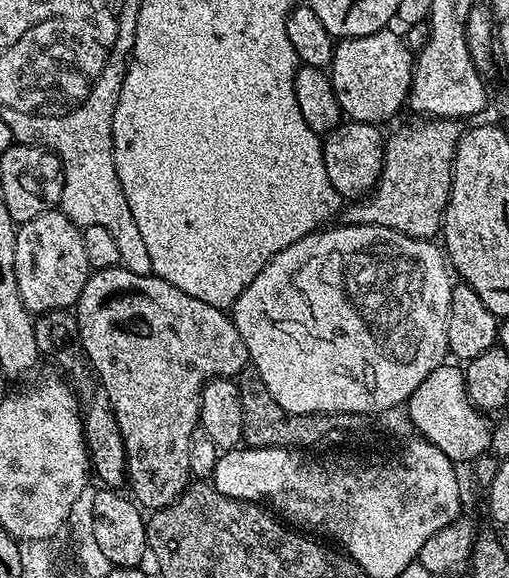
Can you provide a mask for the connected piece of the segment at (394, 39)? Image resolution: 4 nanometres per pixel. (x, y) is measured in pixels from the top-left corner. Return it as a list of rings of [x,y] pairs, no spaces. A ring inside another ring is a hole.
[[[388,28],[369,36],[335,42],[329,73],[337,104],[350,121],[384,124],[402,106],[408,105],[415,59],[406,41],[393,31]]]

